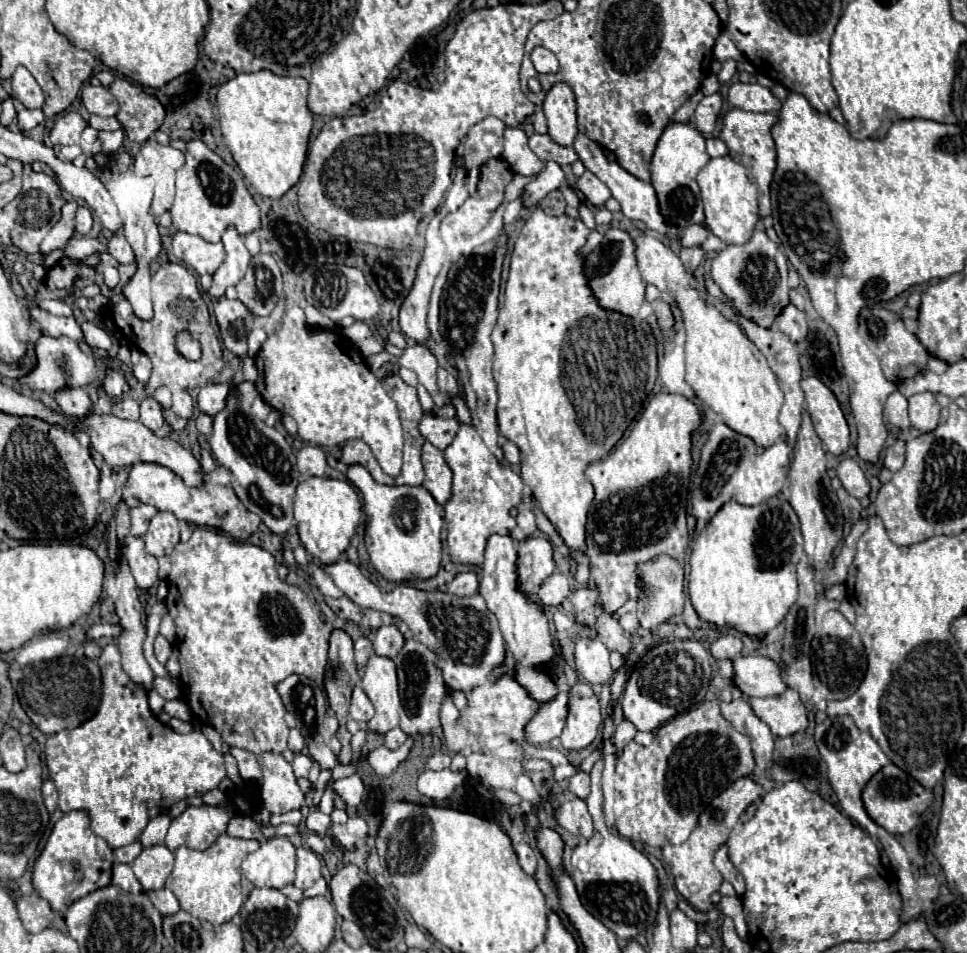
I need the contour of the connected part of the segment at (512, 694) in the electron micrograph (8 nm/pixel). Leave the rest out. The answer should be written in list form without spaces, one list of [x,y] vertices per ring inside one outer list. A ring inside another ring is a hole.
[[[502,676],[494,684],[478,686],[476,690],[470,690],[466,698],[468,698],[468,706],[462,712],[462,720],[466,722],[470,732],[474,732],[476,728],[480,736],[480,728],[486,728],[486,730],[492,728],[494,734],[506,734],[514,742],[524,740],[524,722],[530,722],[530,718],[540,708],[536,706],[536,702],[532,702],[532,698],[528,698],[528,694],[524,694],[524,688],[512,676]]]

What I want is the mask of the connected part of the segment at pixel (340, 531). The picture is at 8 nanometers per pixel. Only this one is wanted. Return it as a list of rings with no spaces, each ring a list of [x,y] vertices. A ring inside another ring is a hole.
[[[306,478],[296,488],[294,518],[298,522],[298,536],[306,552],[322,562],[322,566],[334,564],[344,554],[356,532],[360,516],[362,504],[358,492],[350,486],[350,482],[332,478]]]

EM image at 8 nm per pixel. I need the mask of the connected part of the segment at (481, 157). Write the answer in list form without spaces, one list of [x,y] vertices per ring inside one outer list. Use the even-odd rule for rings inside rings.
[[[488,116],[470,128],[464,142],[466,170],[480,170],[480,166],[486,164],[486,160],[502,158],[504,128],[504,122],[494,116]]]

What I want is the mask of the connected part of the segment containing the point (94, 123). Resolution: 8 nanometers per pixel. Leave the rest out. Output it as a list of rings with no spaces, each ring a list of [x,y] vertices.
[[[90,116],[90,126],[92,128],[96,128],[96,130],[118,130],[118,128],[122,128],[120,124],[118,124],[118,120],[116,118],[102,118],[102,116]]]

